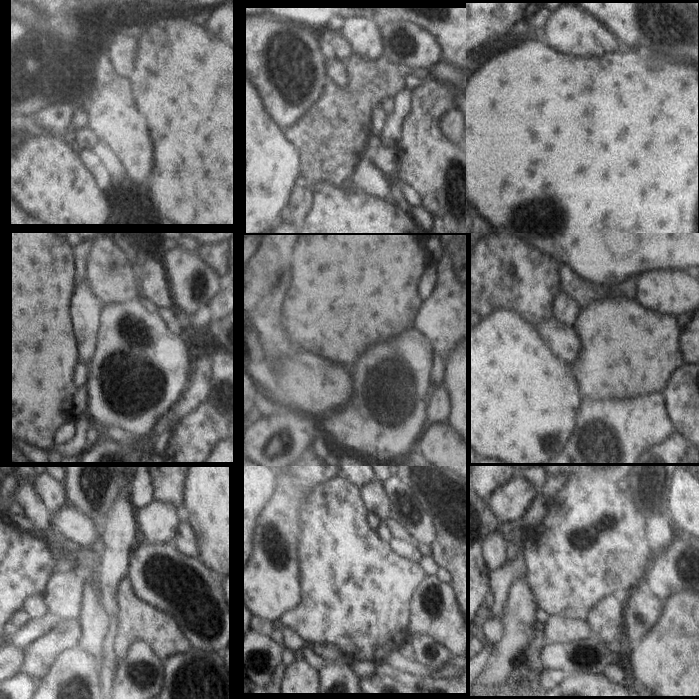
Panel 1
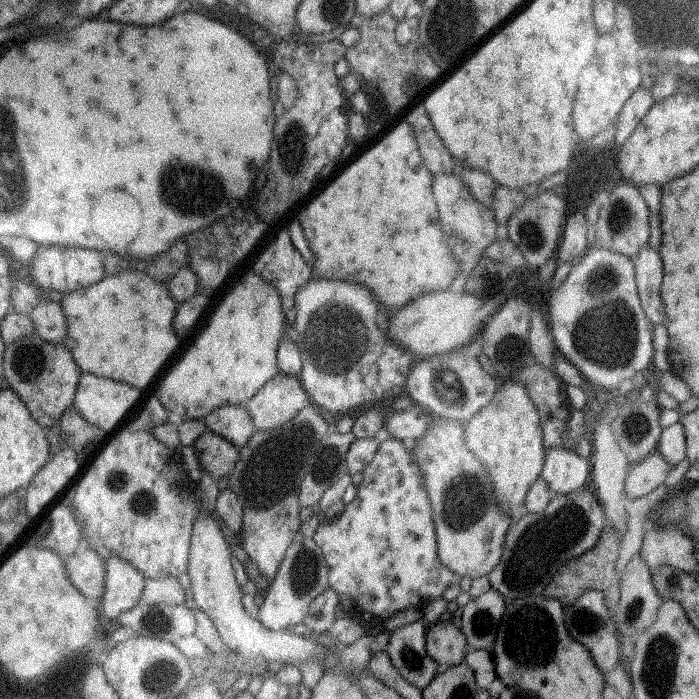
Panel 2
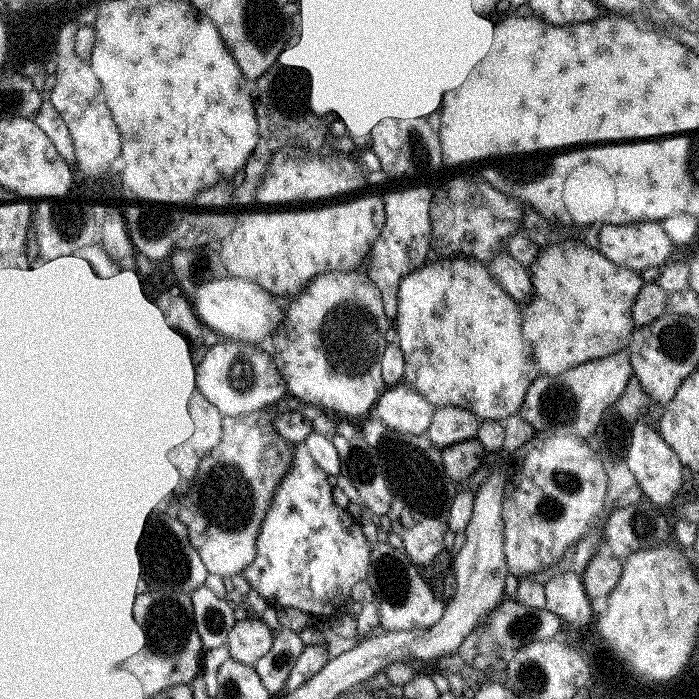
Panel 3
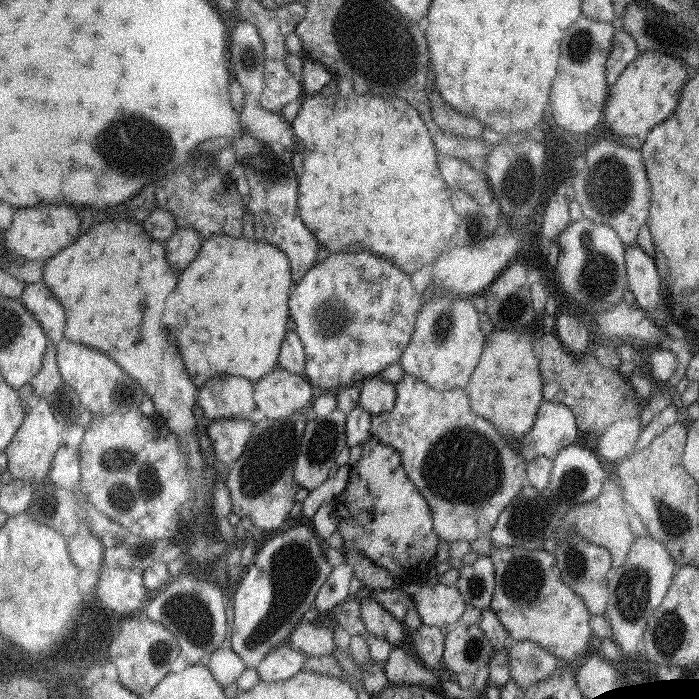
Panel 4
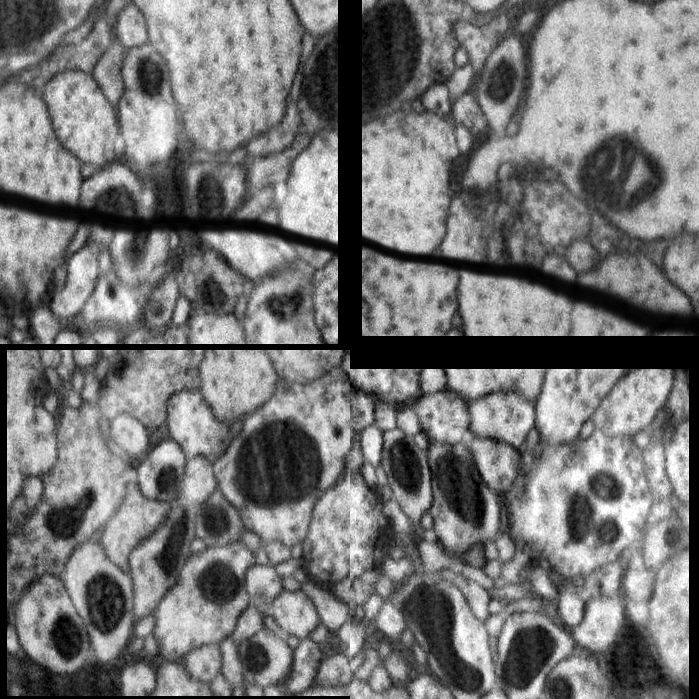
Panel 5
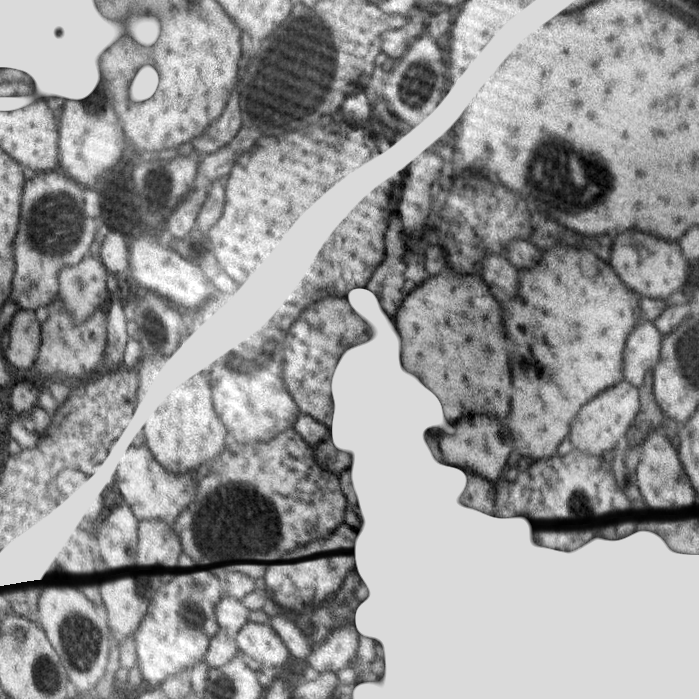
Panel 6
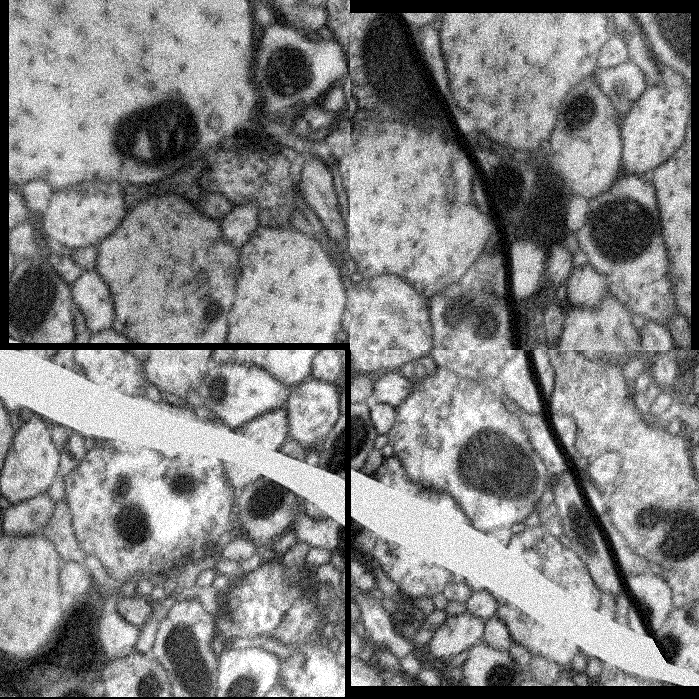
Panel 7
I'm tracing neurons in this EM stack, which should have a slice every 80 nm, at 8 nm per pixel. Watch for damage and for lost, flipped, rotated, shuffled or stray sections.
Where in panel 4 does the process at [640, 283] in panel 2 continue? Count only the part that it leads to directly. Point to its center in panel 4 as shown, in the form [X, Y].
[644, 286]

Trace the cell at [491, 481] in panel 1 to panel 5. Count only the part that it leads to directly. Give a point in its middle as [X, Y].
[507, 417]

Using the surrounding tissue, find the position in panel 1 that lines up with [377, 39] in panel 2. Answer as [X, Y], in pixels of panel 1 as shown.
[366, 74]

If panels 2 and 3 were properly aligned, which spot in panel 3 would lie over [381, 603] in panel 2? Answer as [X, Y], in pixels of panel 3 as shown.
[310, 602]

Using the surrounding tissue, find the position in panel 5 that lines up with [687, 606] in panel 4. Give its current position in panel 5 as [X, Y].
[51, 610]

